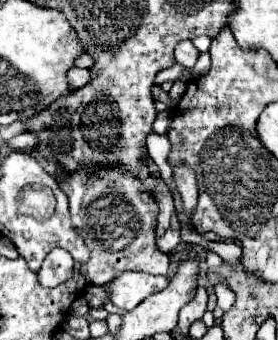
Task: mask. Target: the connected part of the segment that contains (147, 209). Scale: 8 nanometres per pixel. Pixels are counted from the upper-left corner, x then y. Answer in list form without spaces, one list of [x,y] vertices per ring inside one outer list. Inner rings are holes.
[[[57,167],[53,177],[69,197],[73,223],[81,231],[85,245],[91,249],[89,263],[81,265],[81,273],[87,277],[89,283],[105,285],[125,271],[167,275],[171,261],[169,255],[159,251],[155,245],[157,203],[153,203],[149,191],[143,191],[143,187],[141,189],[121,187],[119,167],[101,171],[65,171]],[[127,213],[141,213],[141,215],[127,215]]]

